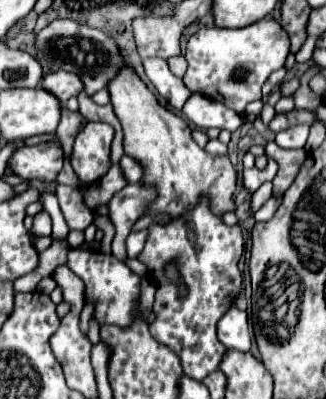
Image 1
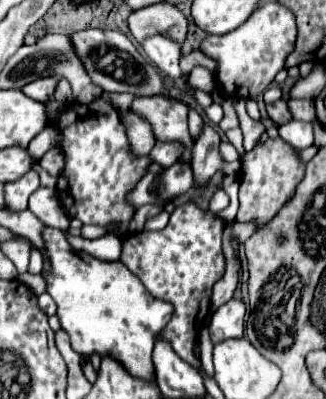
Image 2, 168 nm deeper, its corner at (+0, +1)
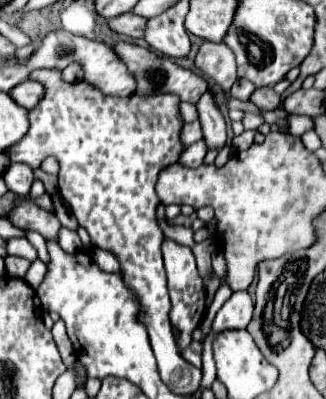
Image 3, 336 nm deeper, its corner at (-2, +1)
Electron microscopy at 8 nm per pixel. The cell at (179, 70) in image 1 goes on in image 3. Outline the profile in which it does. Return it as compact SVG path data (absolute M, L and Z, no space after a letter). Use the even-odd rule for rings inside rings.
M203 41L201 49L195 57L195 65L199 71L209 75L217 85L221 85L223 91L229 91L231 85L237 81L235 55L223 43Z

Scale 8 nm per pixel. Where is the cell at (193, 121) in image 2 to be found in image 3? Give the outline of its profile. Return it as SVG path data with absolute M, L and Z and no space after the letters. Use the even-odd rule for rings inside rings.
M119 43L119 45L115 45L115 51L127 63L129 71L135 75L137 93L139 95L147 95L147 93L175 93L175 95L181 97L181 101L197 103L199 97L209 89L207 81L201 75L179 67L169 57L157 55L155 51L151 51L147 47L139 47L139 45L131 45L131 43Z

